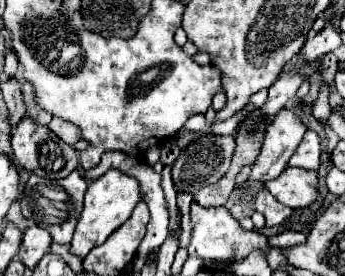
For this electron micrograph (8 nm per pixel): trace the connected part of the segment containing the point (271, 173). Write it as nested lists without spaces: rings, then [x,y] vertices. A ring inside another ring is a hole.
[[[281,109],[267,127],[263,147],[255,165],[251,167],[249,181],[265,183],[279,177],[287,167],[289,157],[295,153],[299,141],[303,139],[305,131],[307,127],[301,123],[297,113]]]

